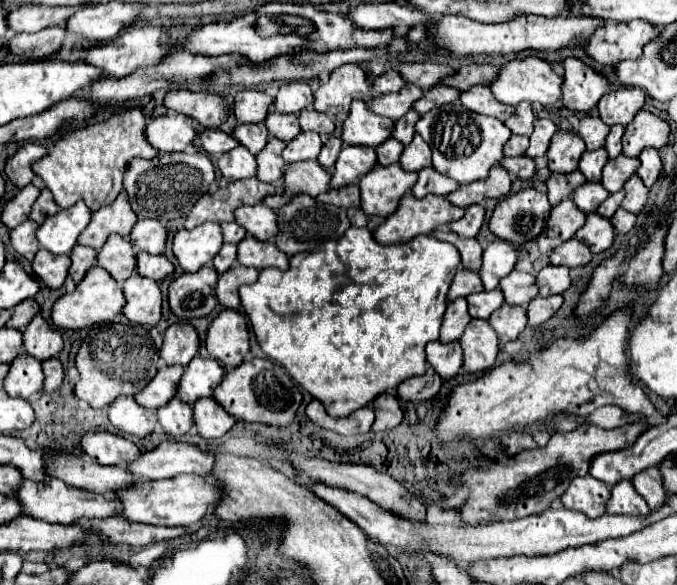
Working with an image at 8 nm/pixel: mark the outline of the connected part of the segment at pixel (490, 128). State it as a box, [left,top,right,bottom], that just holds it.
[416,100,512,184]

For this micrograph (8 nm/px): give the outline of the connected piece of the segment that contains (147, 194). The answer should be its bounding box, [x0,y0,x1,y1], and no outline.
[124,154,214,222]

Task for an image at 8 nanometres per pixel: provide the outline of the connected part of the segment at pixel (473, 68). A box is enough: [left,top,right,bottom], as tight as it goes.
[444,64,498,90]

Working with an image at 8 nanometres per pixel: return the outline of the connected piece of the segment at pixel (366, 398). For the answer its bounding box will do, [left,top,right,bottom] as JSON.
[240,228,460,416]

